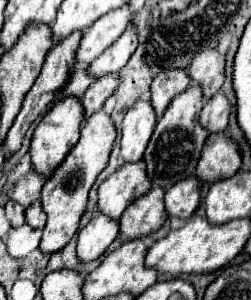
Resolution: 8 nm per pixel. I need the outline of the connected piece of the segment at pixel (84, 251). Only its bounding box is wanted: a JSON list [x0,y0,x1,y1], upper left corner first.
[77,213,119,261]

